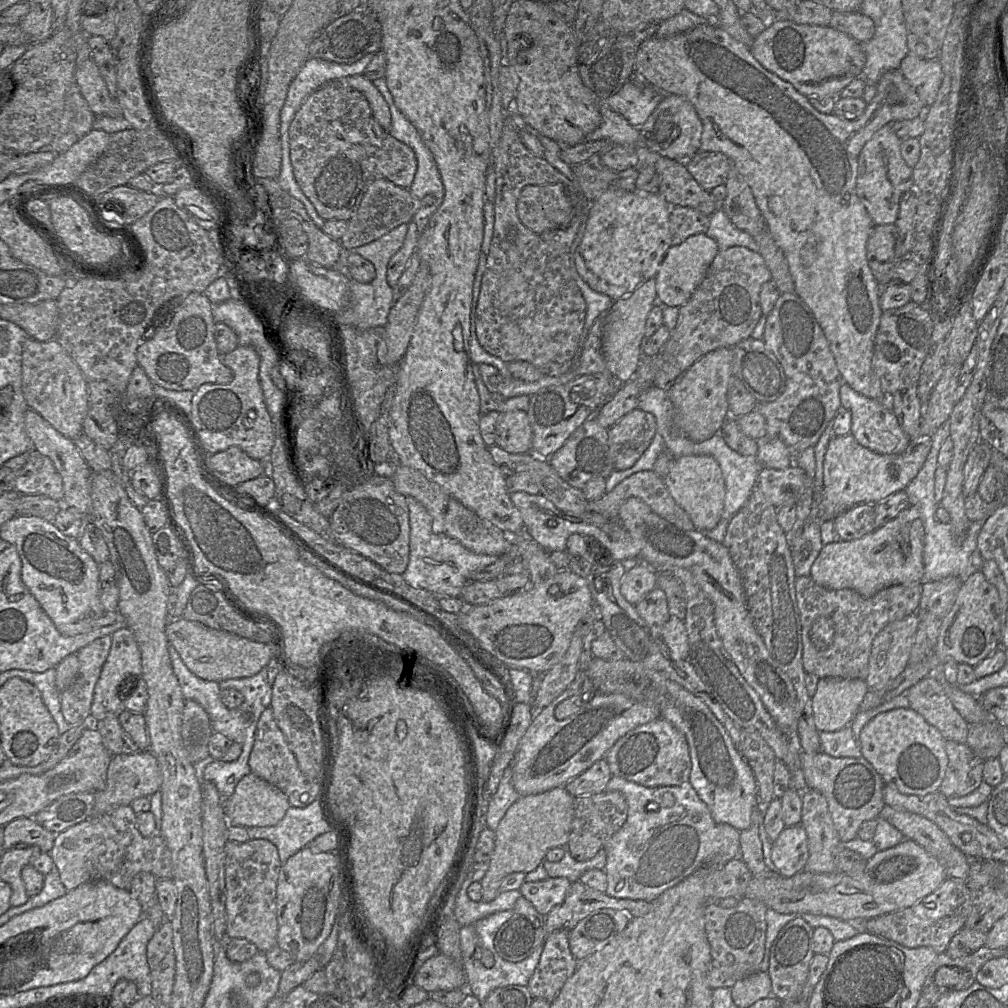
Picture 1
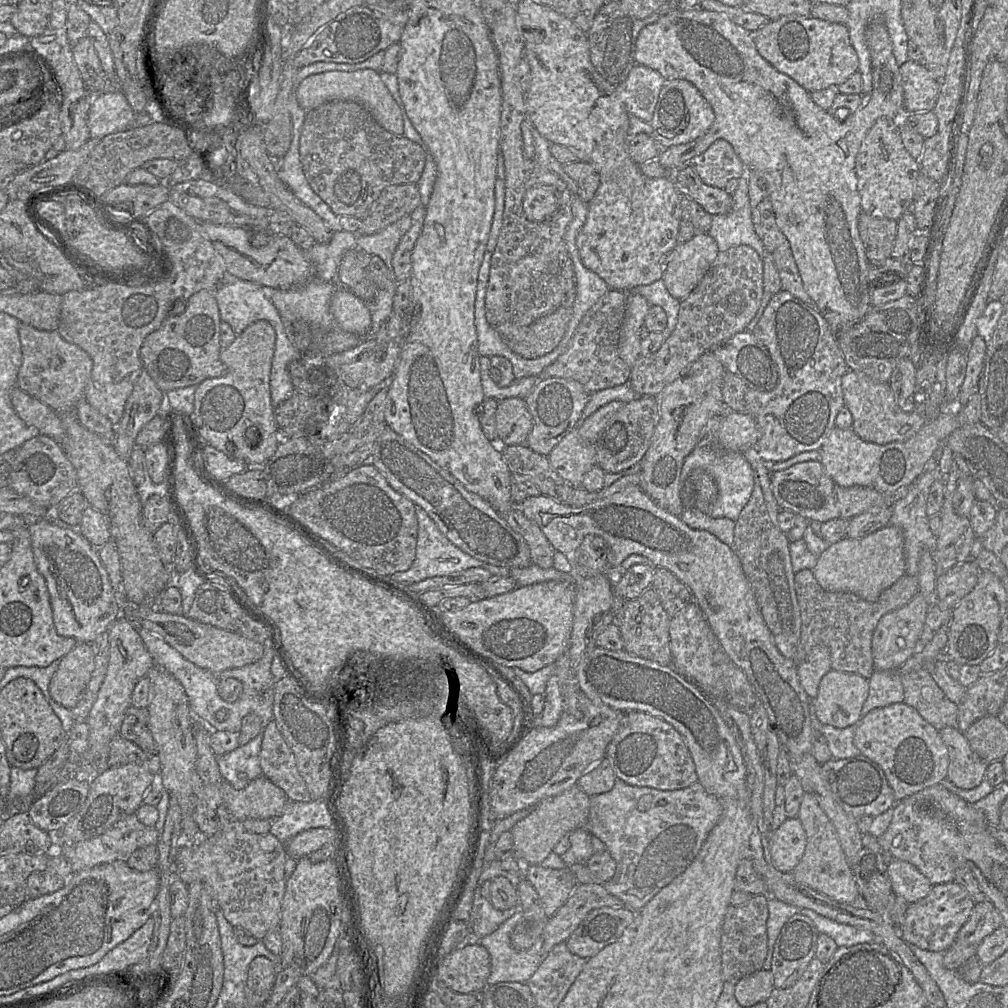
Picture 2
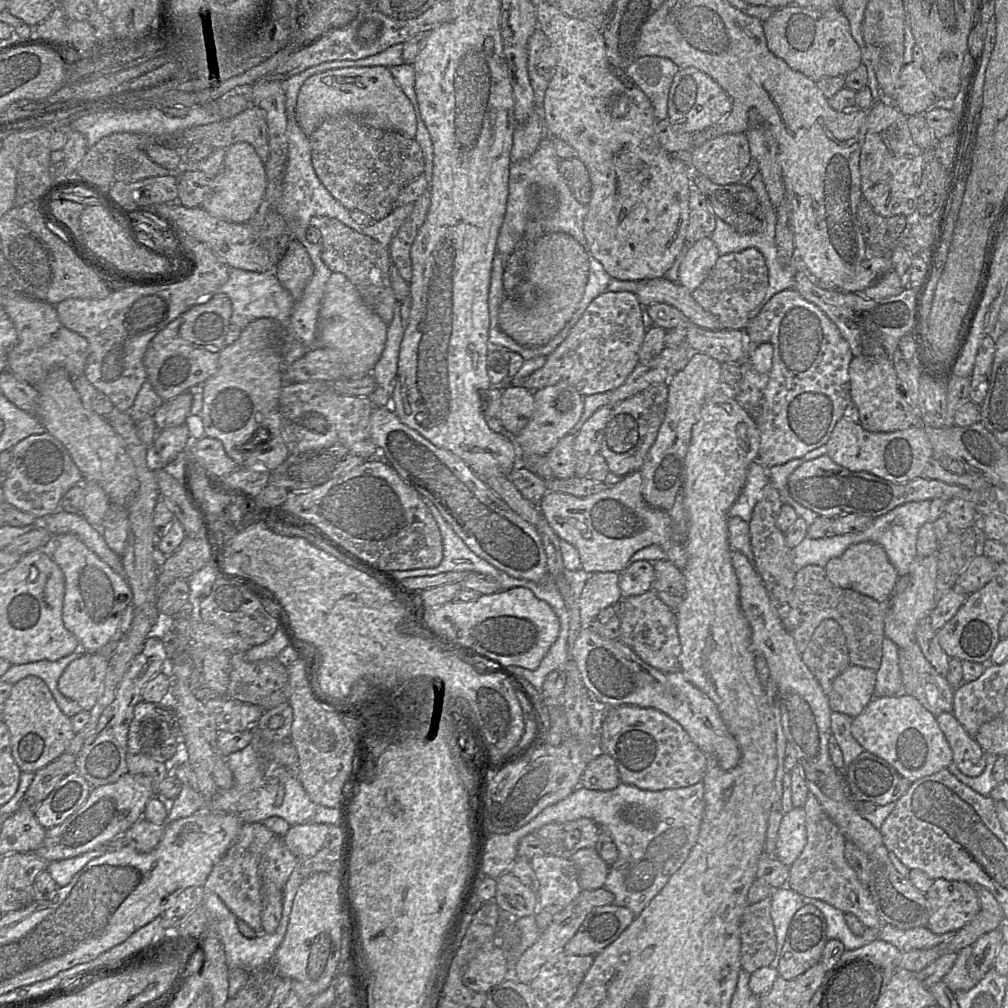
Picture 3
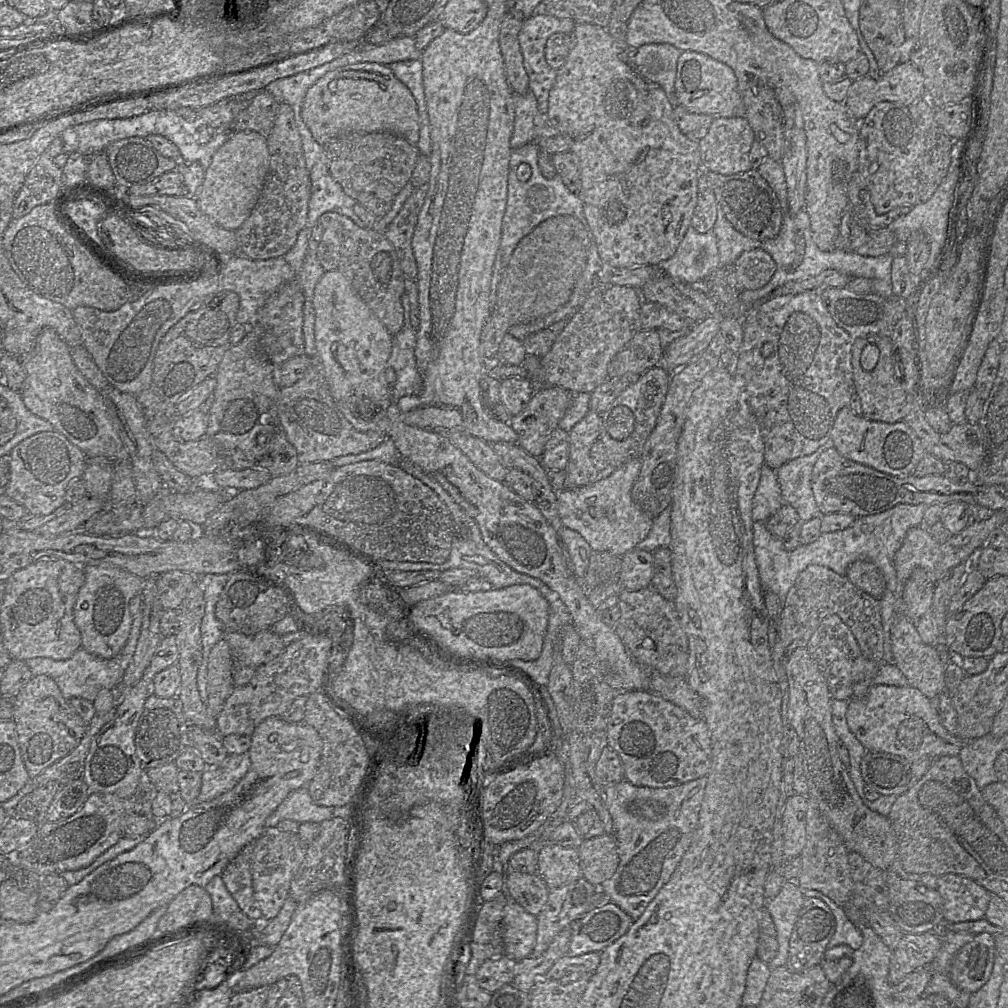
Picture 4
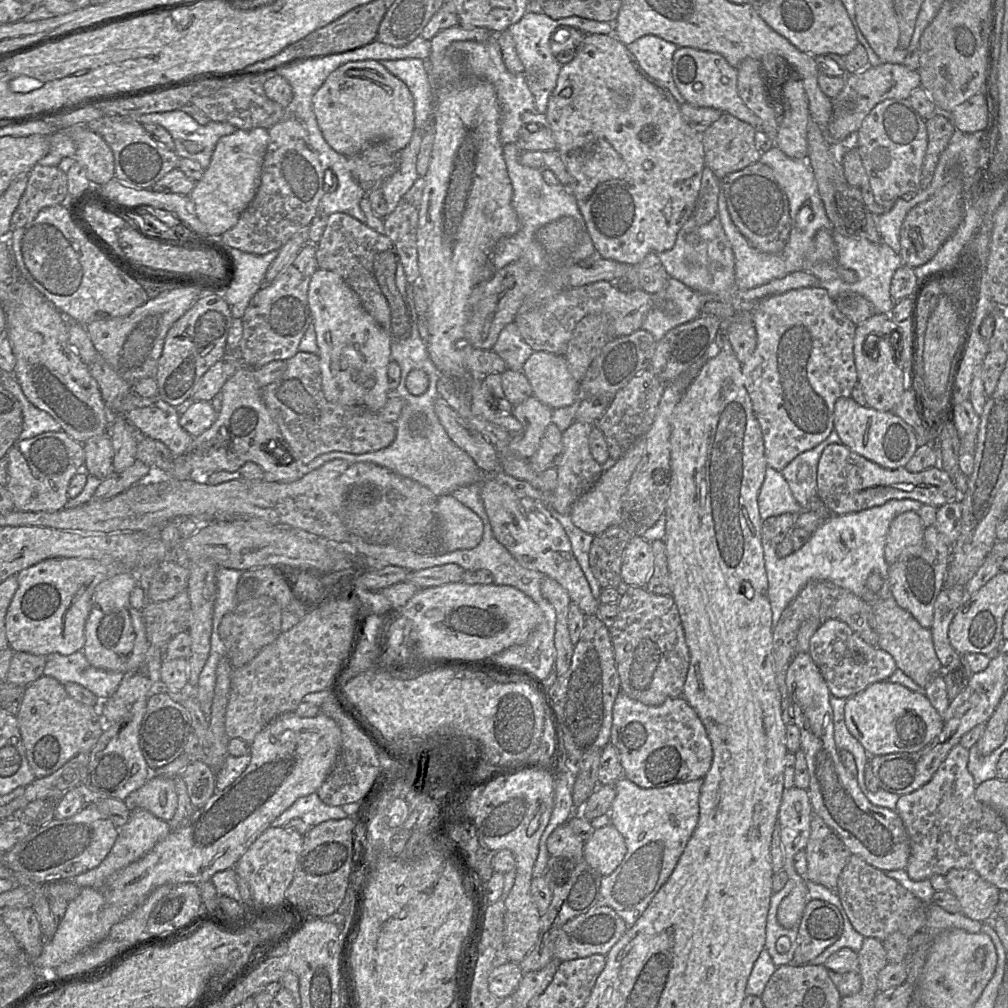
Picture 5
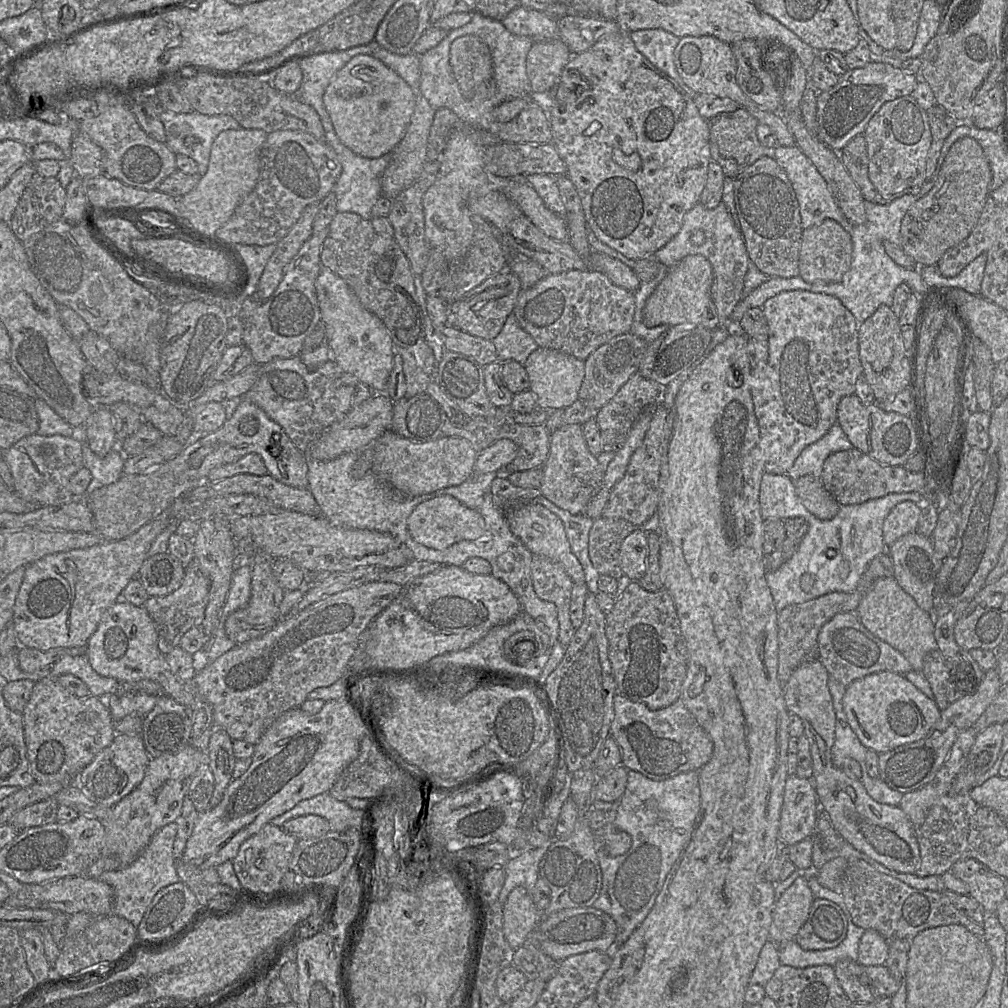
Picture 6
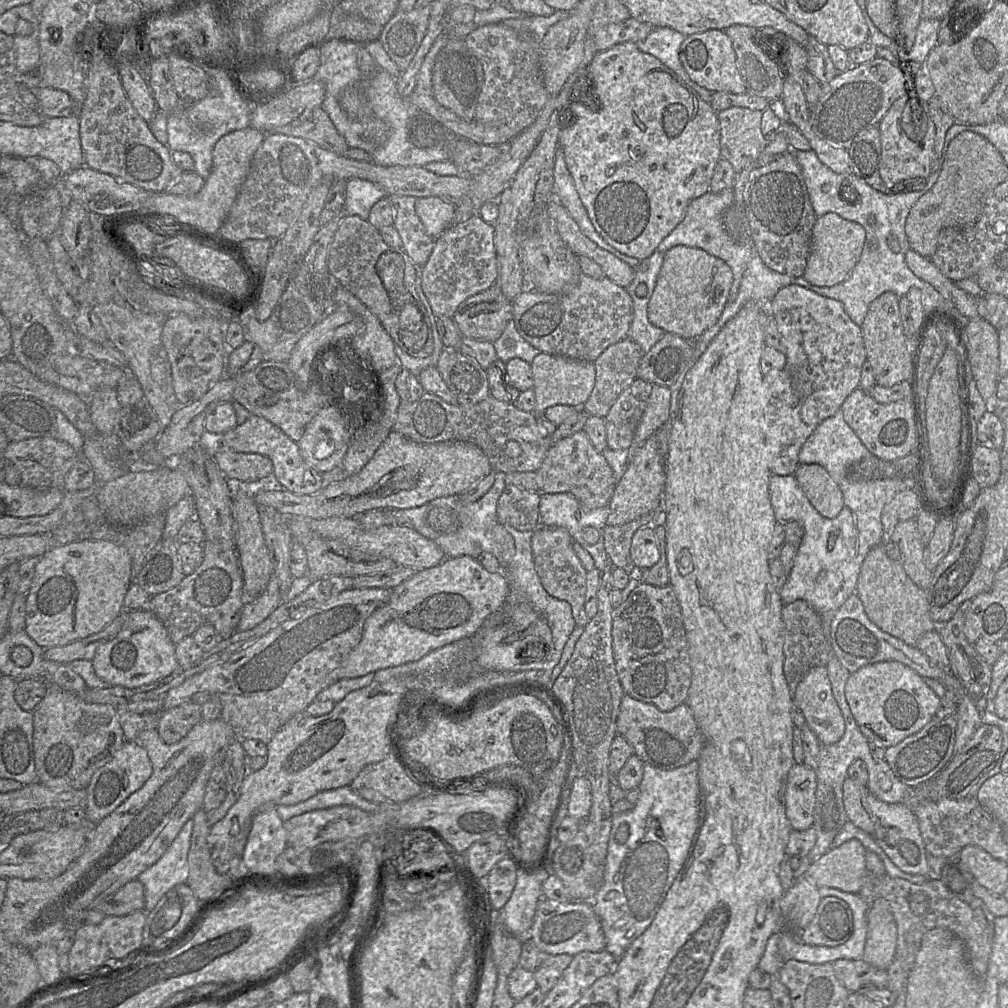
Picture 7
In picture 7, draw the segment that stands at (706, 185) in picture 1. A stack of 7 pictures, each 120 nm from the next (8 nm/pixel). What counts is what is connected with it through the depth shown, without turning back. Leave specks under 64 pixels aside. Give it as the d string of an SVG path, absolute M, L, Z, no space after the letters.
M731 107L717 114L720 126L721 158L731 163L736 174L757 161L769 142L761 131L763 111Z

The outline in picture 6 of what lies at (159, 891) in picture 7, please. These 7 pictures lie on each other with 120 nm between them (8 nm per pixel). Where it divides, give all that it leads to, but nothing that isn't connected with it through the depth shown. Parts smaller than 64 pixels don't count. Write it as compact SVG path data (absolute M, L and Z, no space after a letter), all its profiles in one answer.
M169 823L155 832L142 853L129 865L120 866L118 862L100 856L85 874L109 884L114 891L112 914L125 918L138 927L154 896L164 887L181 881L176 869L173 853L177 824Z

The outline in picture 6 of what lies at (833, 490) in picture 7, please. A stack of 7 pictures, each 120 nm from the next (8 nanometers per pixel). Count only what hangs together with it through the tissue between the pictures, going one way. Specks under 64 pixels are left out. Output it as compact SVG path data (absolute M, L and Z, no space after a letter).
M801 476L795 481L795 489L805 508L817 518L829 520L838 513L840 504L826 490L820 477Z

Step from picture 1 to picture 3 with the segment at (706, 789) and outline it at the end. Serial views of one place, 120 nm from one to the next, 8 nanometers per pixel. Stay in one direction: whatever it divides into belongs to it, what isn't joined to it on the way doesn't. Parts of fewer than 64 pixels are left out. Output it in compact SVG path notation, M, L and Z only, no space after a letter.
M581 628L571 657L591 697L609 708L634 705L656 709L675 720L707 756L716 758L723 770L735 768L741 751L725 726L714 702L689 683L682 673L663 673L645 663L618 639L608 640L591 628Z

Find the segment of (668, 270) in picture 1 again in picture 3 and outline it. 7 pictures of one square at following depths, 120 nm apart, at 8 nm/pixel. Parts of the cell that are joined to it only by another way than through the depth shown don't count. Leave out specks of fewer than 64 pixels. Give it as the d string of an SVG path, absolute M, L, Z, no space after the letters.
M704 237L690 243L679 266L676 282L688 291L695 291L707 278L720 254L712 238Z

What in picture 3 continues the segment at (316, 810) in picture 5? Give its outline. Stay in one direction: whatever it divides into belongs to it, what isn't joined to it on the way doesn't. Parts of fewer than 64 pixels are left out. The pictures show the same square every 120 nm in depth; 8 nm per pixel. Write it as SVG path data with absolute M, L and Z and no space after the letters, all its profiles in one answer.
M266 766L267 784L262 788L242 796L237 804L232 804L224 813L235 815L245 823L260 822L278 816L287 821L290 826L311 823L317 806L308 796L297 776L284 766Z

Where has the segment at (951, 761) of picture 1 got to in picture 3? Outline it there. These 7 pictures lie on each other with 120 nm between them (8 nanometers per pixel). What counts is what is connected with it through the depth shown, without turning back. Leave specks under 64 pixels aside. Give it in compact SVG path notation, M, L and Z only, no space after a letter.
M952 713L936 717L953 752L953 763L966 776L977 777L986 767L986 753Z

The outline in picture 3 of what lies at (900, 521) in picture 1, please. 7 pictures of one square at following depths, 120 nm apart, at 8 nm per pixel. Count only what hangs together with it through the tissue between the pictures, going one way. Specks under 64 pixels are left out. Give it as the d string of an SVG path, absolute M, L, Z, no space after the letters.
M861 542L851 545L841 556L829 560L824 570L828 579L835 586L854 590L877 602L884 602L892 596L899 578L885 550L873 542Z

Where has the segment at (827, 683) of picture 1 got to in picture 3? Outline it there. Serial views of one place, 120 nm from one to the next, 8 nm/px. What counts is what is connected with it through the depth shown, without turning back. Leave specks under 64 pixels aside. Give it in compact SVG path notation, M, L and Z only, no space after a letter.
M850 665L832 684L828 695L832 712L858 716L874 697L876 672Z

